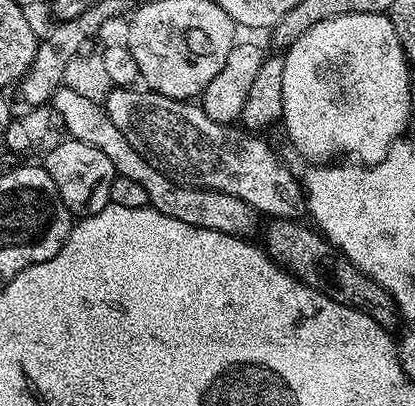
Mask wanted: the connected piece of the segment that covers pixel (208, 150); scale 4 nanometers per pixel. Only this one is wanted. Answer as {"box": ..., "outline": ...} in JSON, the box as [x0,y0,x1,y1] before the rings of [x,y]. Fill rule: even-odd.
{"box":[102,88,306,220],"outline":[[[127,88],[109,90],[102,106],[108,112],[110,121],[114,121],[118,129],[122,129],[126,141],[130,141],[130,145],[134,145],[134,149],[138,149],[138,153],[142,153],[142,157],[150,161],[150,165],[166,173],[166,177],[187,187],[218,189],[222,193],[230,193],[230,197],[246,201],[246,205],[250,205],[261,216],[268,215],[267,217],[272,219],[299,220],[305,214],[306,192],[301,180],[260,140],[260,137],[236,125],[210,121],[203,106],[195,102],[171,99],[151,89],[136,90]]]}

